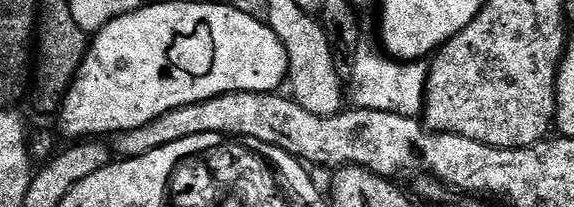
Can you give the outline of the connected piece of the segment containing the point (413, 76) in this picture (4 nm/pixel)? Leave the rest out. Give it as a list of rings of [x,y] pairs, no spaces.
[[[359,47],[356,69],[353,77],[348,80],[349,94],[350,91],[354,94],[353,106],[403,115],[409,119],[419,118],[426,106],[427,64],[422,61],[404,63],[387,57],[381,50],[369,51],[368,47]]]

